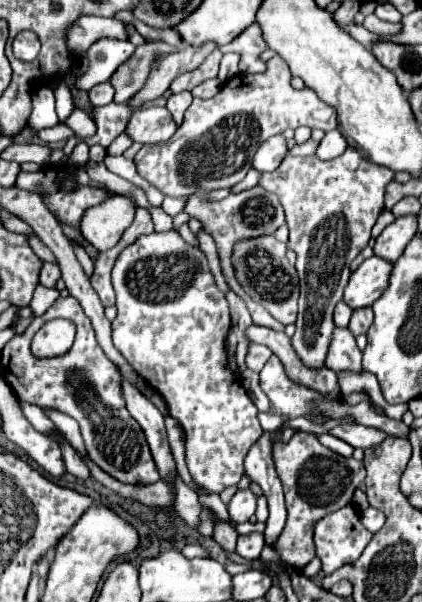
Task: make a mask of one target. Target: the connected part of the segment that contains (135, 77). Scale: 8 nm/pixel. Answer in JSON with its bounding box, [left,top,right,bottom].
[110,42,176,104]

